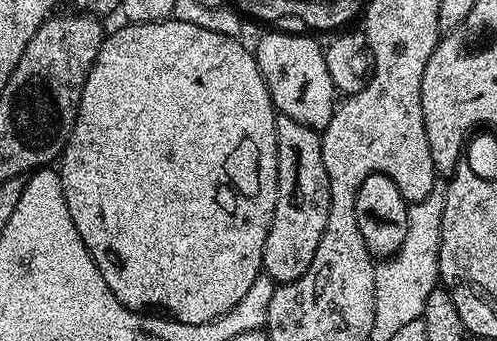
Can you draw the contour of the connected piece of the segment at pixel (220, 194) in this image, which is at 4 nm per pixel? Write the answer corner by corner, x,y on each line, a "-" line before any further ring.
173,17
161,19
158,23
126,23
122,25
119,31
114,31
111,35
109,32
103,38
96,61
84,81
84,89
82,90
80,105
78,106
78,116
74,122
72,133
66,142
66,147
62,150
60,156
60,164
62,163
60,174
62,176
62,188
64,189
64,201
68,201
68,213
72,213
72,222
76,225
76,233
80,233
80,241
84,241
84,245
88,249
92,261
96,261
96,269
100,269
100,277
104,277
108,289
112,289
115,297
125,307
130,307
133,311
145,312
147,309
157,309
159,312
165,313
169,318
181,323
200,325
204,321
212,321
216,317
228,313
228,309
232,309
232,305
236,305
236,301
240,301
240,297
244,297
244,293
248,293
248,289
252,289
252,281
256,281
258,276
263,274
262,254
264,253
264,241
268,237
268,229
270,228
270,222
276,209
276,193
278,192
276,112
272,97
266,88
264,77
258,68
258,60
255,59
253,50
249,46
246,48
241,43
242,41
241,38
233,35
212,33
212,29
200,29
200,25
188,25
188,21
180,21

